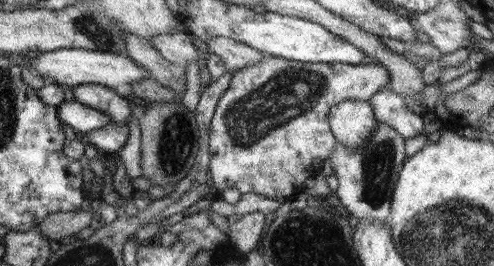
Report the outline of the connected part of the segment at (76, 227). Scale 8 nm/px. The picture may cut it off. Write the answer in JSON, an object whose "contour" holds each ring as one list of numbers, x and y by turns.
{"contour":[[86,209,69,212,54,212,36,224,38,228,53,243,64,236,71,236,89,225,90,214]]}

